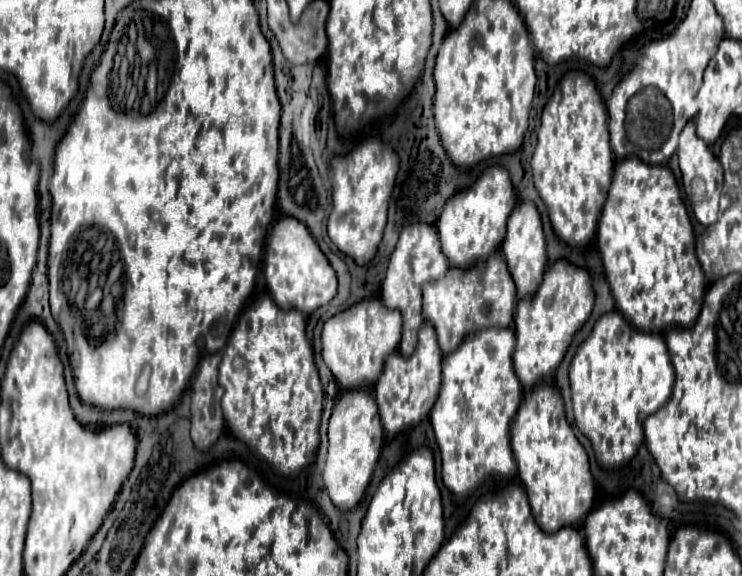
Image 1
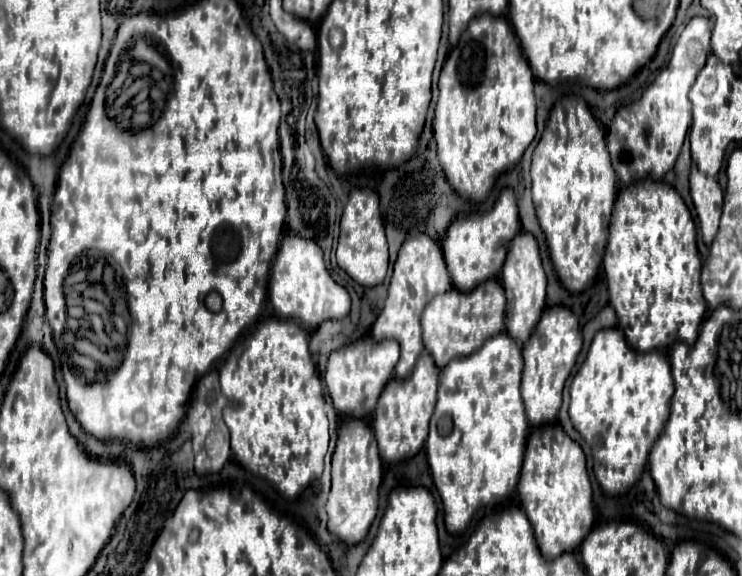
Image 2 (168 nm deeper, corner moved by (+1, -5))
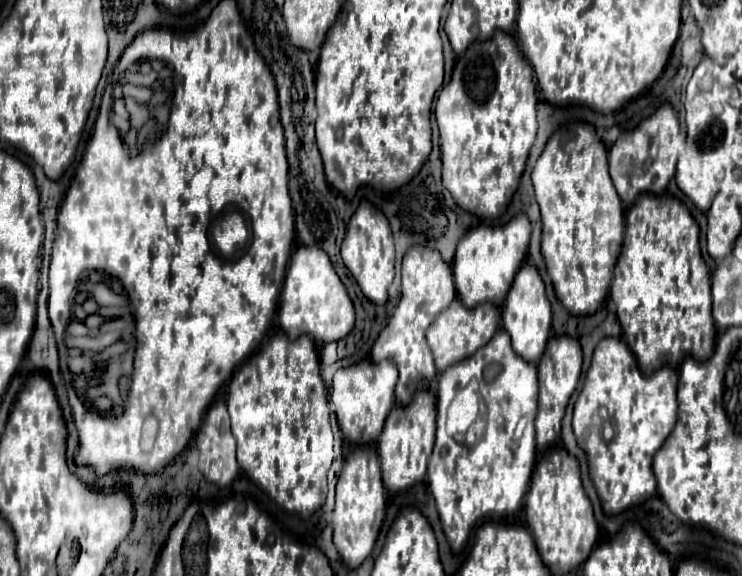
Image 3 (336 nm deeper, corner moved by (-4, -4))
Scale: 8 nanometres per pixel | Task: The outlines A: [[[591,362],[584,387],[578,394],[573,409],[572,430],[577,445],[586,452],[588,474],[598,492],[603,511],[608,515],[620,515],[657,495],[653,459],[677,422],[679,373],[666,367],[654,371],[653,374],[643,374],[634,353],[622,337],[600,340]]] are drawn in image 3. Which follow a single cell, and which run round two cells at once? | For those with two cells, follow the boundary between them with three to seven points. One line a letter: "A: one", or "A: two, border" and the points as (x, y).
A: one

